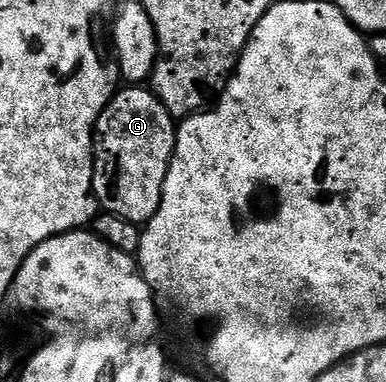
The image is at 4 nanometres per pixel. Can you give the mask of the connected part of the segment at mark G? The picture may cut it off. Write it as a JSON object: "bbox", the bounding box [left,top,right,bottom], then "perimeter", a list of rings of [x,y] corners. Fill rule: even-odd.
{"bbox":[94,86,178,226],"perimeter":[[[126,86],[121,90],[114,93],[114,97],[110,99],[110,105],[108,105],[104,111],[100,114],[98,124],[94,127],[94,197],[98,200],[99,209],[103,213],[110,213],[120,217],[120,219],[127,220],[130,223],[137,224],[139,226],[145,226],[149,224],[150,219],[156,214],[156,210],[160,206],[162,201],[162,191],[164,190],[164,178],[168,174],[170,169],[170,163],[174,157],[174,143],[178,137],[176,131],[175,117],[171,116],[170,112],[165,108],[153,91],[146,86]]]}

